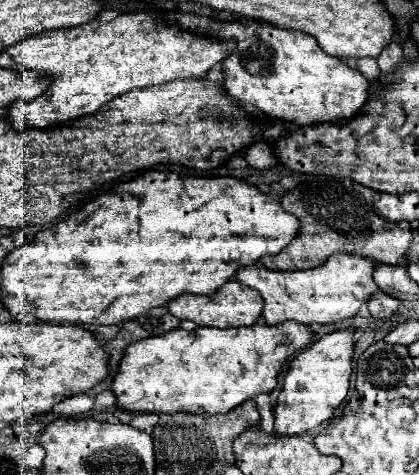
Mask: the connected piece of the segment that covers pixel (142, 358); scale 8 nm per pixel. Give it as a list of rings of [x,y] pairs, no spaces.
[[[260,322],[254,326],[240,326],[226,330],[196,328],[194,332],[176,328],[162,336],[130,344],[120,362],[120,372],[114,376],[112,392],[118,398],[118,406],[128,412],[226,414],[244,400],[272,392],[276,388],[276,380],[284,362],[290,356],[304,350],[312,342],[312,338],[314,330],[308,324],[298,324],[298,322],[282,322],[276,326]]]

